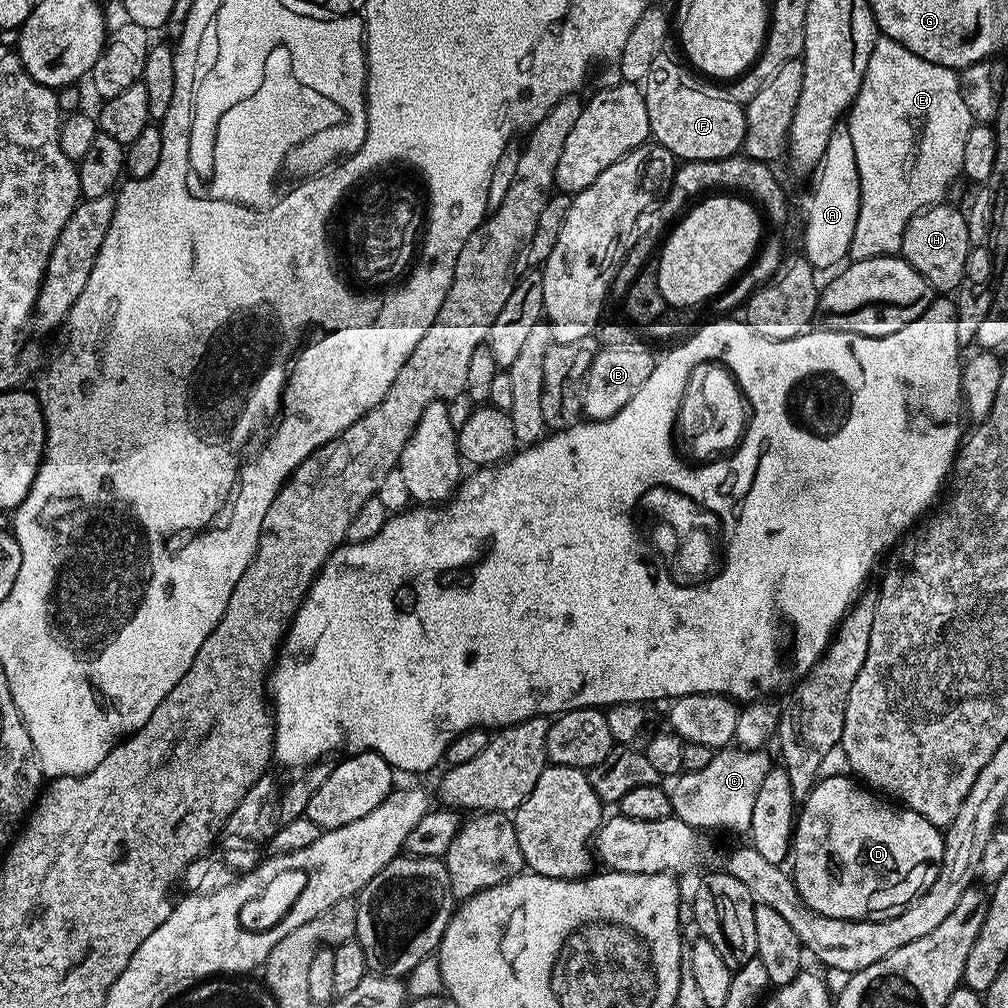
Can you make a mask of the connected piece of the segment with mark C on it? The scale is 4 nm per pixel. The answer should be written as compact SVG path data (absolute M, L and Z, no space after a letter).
M729 746L717 751L702 769L685 771L675 777L673 784L676 785L670 788L672 815L697 830L725 828L728 832L747 833L750 817L754 815L754 798L758 798L758 786L762 786L762 778L766 778L770 767L766 753Z

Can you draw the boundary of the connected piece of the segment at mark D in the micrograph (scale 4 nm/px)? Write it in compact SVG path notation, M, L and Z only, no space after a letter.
M851 775L826 776L802 801L794 824L791 851L794 853L794 860L796 856L796 889L807 904L815 907L818 914L843 920L876 918L911 904L938 878L944 857L941 829L926 822L922 814L881 798Z

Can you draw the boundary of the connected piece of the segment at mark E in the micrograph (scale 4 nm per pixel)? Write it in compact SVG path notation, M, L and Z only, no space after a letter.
M877 39L862 78L860 92L847 113L846 121L851 141L854 142L858 177L861 178L861 208L847 259L853 261L895 256L902 246L902 234L910 218L933 204L941 203L948 187L955 182L956 175L959 177L962 172L963 151L974 118L960 93L957 69L926 62L926 58L918 58L918 54L906 50L906 46L893 40Z

